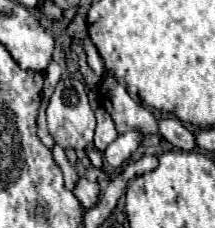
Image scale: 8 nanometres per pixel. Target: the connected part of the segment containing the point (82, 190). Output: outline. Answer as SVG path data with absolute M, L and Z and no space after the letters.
M80 179L76 189L74 189L76 199L80 201L80 205L84 209L92 209L98 203L98 195L100 195L100 185L96 181L88 181L88 179Z

